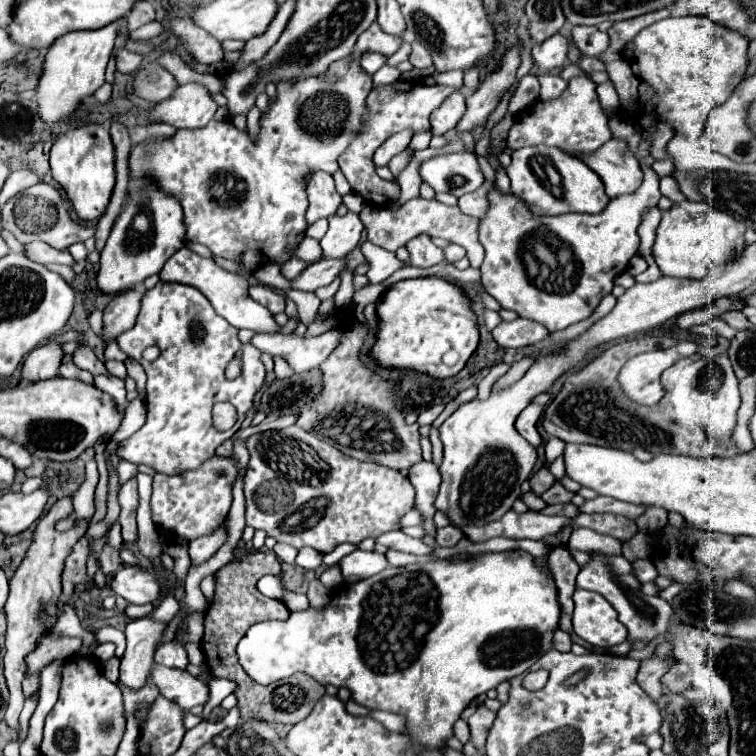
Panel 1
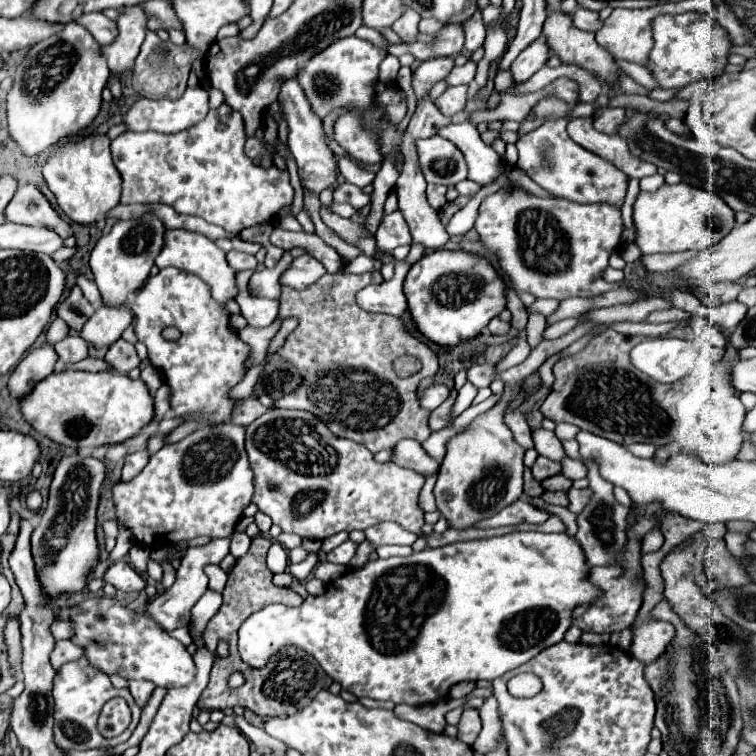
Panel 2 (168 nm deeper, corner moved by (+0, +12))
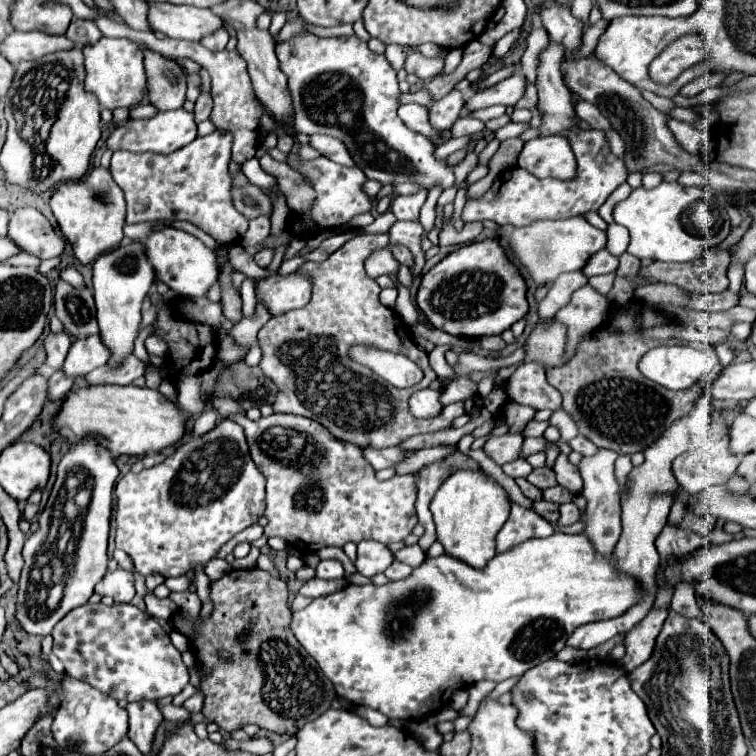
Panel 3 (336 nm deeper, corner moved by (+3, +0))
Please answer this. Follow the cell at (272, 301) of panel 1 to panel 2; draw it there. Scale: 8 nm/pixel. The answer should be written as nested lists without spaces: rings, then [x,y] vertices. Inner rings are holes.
[[[341,270],[337,274],[325,274],[301,292],[281,288],[279,296],[279,316],[297,316],[299,326],[287,336],[287,342],[277,354],[299,368],[303,382],[295,392],[279,398],[275,406],[311,412],[335,436],[359,442],[373,454],[393,450],[405,438],[417,442],[429,438],[429,412],[419,406],[415,388],[419,380],[433,376],[437,368],[437,356],[421,340],[409,336],[399,318],[365,312],[355,302],[355,294],[361,288],[381,282],[381,274],[353,276]],[[403,354],[415,356],[421,362],[417,374],[407,378],[395,376],[393,362]]]

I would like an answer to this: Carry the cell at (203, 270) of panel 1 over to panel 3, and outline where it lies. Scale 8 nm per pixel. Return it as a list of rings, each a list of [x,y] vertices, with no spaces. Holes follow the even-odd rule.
[[[172,226],[160,228],[160,230],[152,232],[144,244],[146,244],[146,256],[148,256],[150,264],[154,266],[158,278],[180,296],[186,296],[186,298],[188,296],[206,296],[208,288],[218,278],[214,252],[210,248],[206,248],[196,236],[192,236],[184,230],[178,230]]]

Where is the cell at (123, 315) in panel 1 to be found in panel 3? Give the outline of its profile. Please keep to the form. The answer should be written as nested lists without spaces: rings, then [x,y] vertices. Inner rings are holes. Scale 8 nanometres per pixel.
[[[98,334],[80,338],[72,344],[62,370],[66,370],[66,376],[70,376],[70,378],[86,376],[94,368],[104,366],[108,362],[108,356],[110,356],[110,352],[104,348]]]

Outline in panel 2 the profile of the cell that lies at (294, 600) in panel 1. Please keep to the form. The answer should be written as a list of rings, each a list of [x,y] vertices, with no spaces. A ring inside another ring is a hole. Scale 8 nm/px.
[[[273,542],[273,546],[269,548],[266,557],[266,563],[273,574],[285,570],[287,567],[288,555],[285,554],[285,548],[279,542]]]

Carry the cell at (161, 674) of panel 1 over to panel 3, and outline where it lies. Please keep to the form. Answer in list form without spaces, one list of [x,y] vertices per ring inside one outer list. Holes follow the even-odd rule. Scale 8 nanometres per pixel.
[[[84,604],[74,608],[74,612],[66,614],[64,620],[58,622],[58,628],[52,632],[54,646],[52,652],[60,658],[66,668],[66,674],[88,682],[92,688],[116,698],[116,700],[160,700],[164,696],[176,696],[188,682],[190,674],[182,662],[180,652],[172,646],[168,632],[144,610],[134,604]]]

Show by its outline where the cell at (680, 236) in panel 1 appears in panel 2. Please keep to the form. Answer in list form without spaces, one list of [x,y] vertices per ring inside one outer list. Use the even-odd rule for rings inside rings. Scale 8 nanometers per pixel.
[[[663,184],[657,192],[639,192],[633,206],[633,222],[637,228],[635,244],[643,254],[705,250],[727,236],[735,226],[735,212],[713,192],[687,184]]]

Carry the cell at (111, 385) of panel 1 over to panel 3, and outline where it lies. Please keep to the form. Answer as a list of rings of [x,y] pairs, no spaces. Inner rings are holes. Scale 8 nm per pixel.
[[[62,370],[54,372],[54,374],[48,378],[48,398],[50,398],[52,402],[62,400],[62,398],[70,392],[72,384],[74,384],[74,380],[68,378]]]

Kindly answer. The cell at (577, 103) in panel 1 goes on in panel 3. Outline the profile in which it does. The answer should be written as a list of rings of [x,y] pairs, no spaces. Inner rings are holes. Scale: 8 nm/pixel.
[[[610,130],[610,132],[606,132],[606,136],[608,136],[608,142],[610,142],[610,148],[612,148],[612,152],[618,156],[618,158],[622,158],[624,156],[624,150],[626,150],[626,144],[624,144],[624,140],[614,132],[614,130]]]

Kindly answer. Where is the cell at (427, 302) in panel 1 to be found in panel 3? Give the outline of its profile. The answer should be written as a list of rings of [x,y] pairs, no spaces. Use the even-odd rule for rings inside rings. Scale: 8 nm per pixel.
[[[482,240],[456,248],[428,274],[424,274],[418,288],[418,308],[426,320],[458,338],[482,338],[502,334],[528,312],[526,280],[518,268],[508,260],[500,240]]]

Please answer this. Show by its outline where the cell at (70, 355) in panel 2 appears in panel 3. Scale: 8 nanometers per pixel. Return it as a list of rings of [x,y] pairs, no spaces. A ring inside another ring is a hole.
[[[62,330],[62,332],[58,332],[58,334],[54,334],[54,332],[50,332],[46,338],[44,338],[44,350],[46,350],[46,364],[48,366],[52,366],[52,368],[56,368],[56,370],[60,370],[62,368],[62,364],[64,364],[64,358],[66,358],[66,354],[68,354],[68,350],[70,350],[70,344],[72,344],[72,338]]]

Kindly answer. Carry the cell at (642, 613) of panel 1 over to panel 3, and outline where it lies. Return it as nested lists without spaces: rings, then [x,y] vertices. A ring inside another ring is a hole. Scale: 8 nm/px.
[[[600,448],[594,456],[582,458],[580,462],[580,474],[584,480],[584,490],[582,496],[586,498],[586,536],[592,540],[594,548],[600,554],[612,554],[614,546],[620,538],[622,532],[622,522],[620,522],[620,484],[614,476],[614,462],[618,454],[614,450]]]

